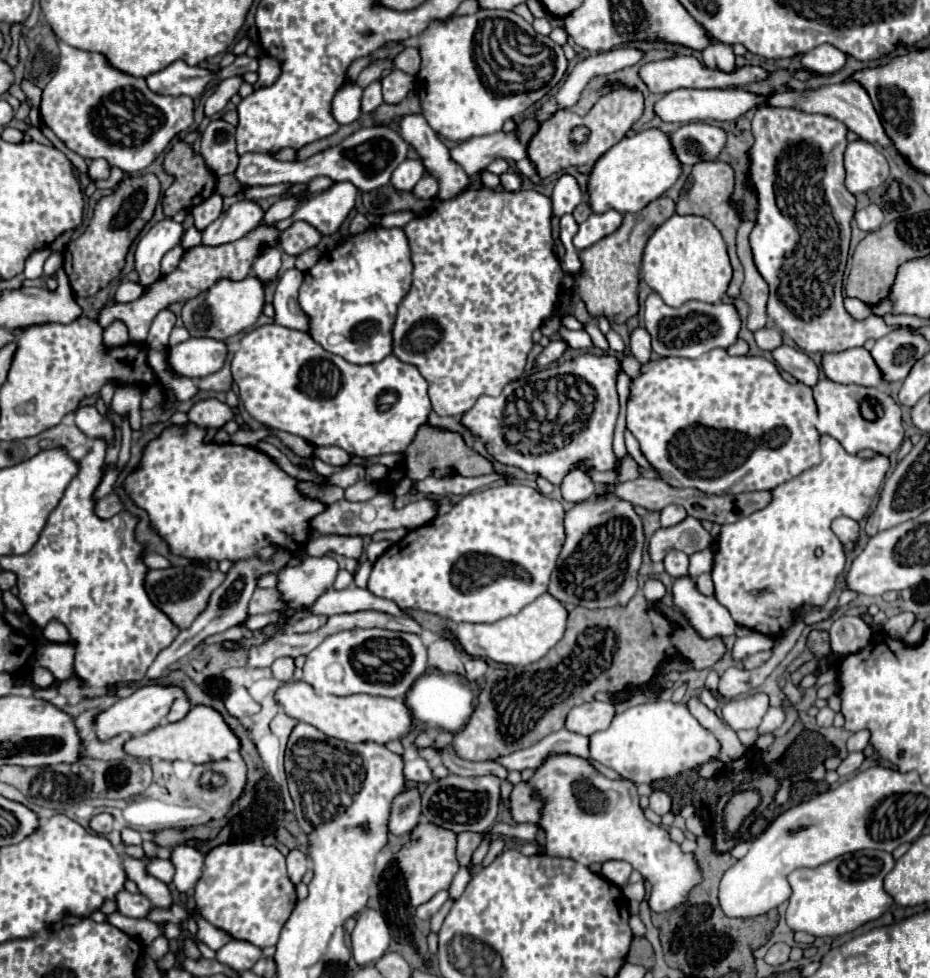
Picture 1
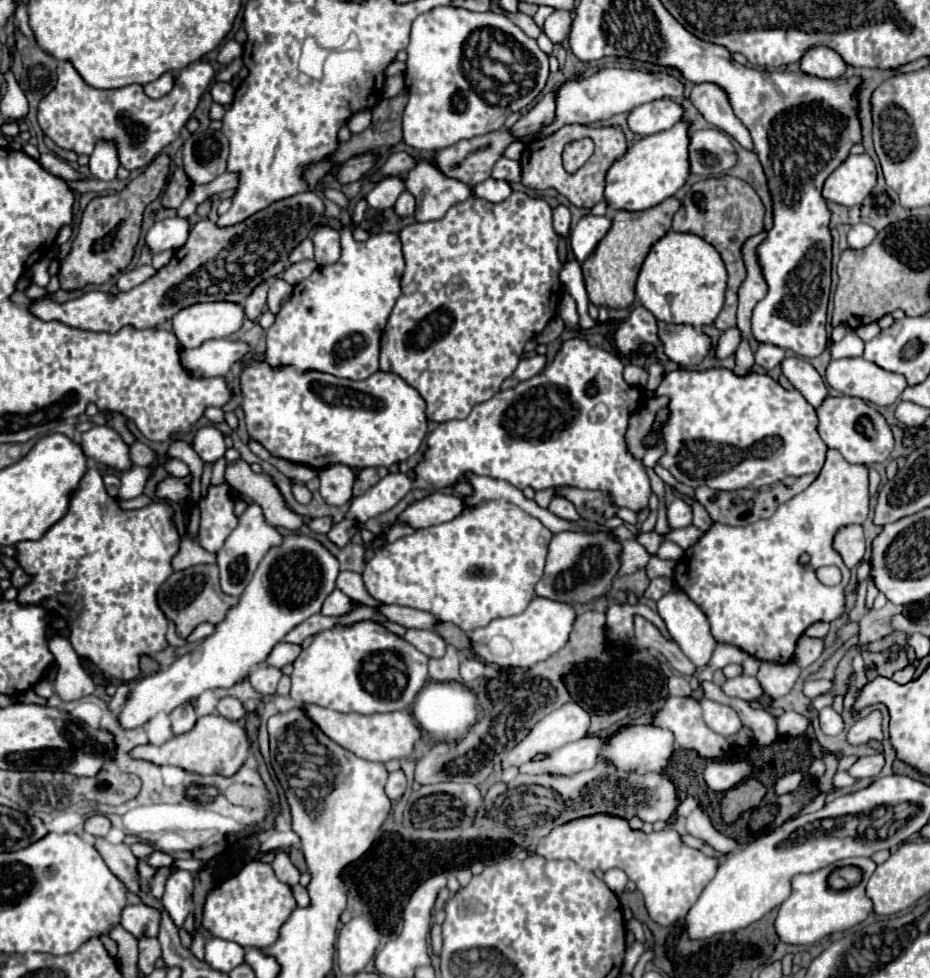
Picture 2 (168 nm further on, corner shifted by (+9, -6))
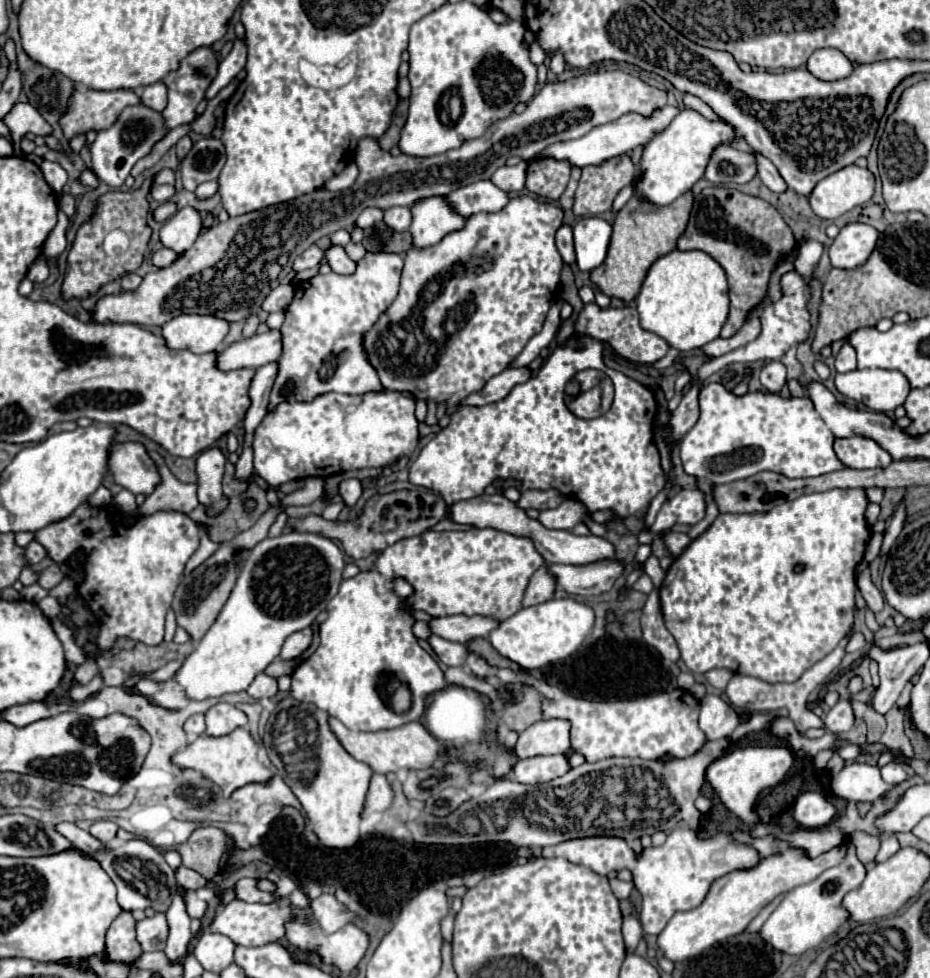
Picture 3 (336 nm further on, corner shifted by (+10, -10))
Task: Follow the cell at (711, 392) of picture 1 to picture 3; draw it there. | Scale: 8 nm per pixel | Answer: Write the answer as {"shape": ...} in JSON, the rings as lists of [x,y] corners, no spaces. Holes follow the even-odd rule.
{"shape":[[[710,382],[702,384],[698,402],[700,402],[700,418],[680,442],[680,460],[684,472],[696,476],[698,480],[706,480],[710,484],[730,484],[736,480],[746,480],[764,470],[778,472],[788,478],[810,478],[842,468],[842,462],[836,458],[832,450],[834,434],[816,414],[812,400],[806,396],[782,398],[780,394],[762,392],[762,390],[736,396],[722,382]]]}

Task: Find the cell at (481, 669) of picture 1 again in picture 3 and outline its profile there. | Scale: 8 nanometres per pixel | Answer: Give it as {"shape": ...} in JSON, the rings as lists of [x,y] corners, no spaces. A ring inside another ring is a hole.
{"shape":[[[468,654],[466,666],[470,668],[470,672],[472,672],[474,676],[484,676],[484,674],[488,672],[488,668],[490,668],[490,666],[488,666],[480,656],[476,656],[476,654]]]}

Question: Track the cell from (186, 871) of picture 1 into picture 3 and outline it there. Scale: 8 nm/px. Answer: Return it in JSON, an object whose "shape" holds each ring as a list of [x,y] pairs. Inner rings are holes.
{"shape":[[[176,888],[176,894],[172,898],[172,904],[166,910],[166,920],[170,926],[170,934],[168,934],[168,942],[164,948],[164,954],[170,960],[178,960],[186,954],[188,950],[188,942],[192,938],[190,932],[190,916],[186,912],[186,902],[184,902],[186,890],[184,888]]]}

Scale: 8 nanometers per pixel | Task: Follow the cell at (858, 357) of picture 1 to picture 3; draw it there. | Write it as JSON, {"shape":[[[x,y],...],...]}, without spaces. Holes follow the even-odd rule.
{"shape":[[[852,370],[836,374],[834,382],[840,394],[876,412],[892,412],[910,392],[910,384],[898,370]]]}

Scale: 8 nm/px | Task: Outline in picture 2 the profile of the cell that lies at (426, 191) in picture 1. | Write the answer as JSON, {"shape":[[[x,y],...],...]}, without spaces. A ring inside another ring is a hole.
{"shape":[[[407,190],[401,192],[401,196],[397,198],[393,210],[395,210],[397,216],[413,216],[413,212],[415,212],[415,198]]]}

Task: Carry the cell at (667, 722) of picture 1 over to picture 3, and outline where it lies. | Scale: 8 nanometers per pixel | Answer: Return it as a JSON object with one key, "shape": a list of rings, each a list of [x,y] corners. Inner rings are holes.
{"shape":[[[564,754],[534,756],[514,764],[514,778],[522,784],[544,784],[570,772],[570,762]]]}

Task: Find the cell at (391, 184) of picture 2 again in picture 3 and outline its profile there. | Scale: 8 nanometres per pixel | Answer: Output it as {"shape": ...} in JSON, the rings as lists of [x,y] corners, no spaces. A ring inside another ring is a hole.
{"shape":[[[366,208],[366,210],[358,216],[356,226],[360,226],[360,228],[368,228],[368,226],[372,226],[374,222],[382,220],[382,216],[384,216],[384,212],[382,212],[380,208]]]}

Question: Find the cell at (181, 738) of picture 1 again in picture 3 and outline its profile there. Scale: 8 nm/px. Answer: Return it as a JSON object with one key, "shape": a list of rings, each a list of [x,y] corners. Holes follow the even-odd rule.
{"shape":[[[236,728],[234,732],[226,734],[226,736],[198,736],[192,744],[188,744],[184,750],[178,750],[174,756],[172,756],[172,762],[180,768],[190,768],[190,770],[196,770],[196,772],[202,772],[208,780],[212,780],[214,784],[218,784],[224,792],[224,796],[228,798],[236,788],[244,786],[244,784],[250,784],[250,782],[266,782],[274,776],[274,770],[272,768],[266,768],[262,766],[258,760],[256,760],[256,742],[254,738],[242,730],[242,728]]]}

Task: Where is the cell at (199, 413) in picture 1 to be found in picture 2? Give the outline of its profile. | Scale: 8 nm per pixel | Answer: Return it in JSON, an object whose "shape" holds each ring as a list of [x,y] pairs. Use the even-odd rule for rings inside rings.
{"shape":[[[205,426],[197,432],[193,450],[199,454],[199,458],[205,464],[215,464],[219,458],[225,456],[225,440],[223,434],[215,426]]]}

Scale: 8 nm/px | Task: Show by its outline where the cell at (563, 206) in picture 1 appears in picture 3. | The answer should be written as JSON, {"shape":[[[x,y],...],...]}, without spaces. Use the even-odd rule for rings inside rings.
{"shape":[[[562,224],[556,232],[556,246],[566,264],[574,264],[574,244],[572,244],[572,226]]]}

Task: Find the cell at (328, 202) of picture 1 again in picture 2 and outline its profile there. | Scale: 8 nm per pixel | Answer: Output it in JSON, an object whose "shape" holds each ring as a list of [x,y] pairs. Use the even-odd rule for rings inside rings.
{"shape":[[[319,226],[313,236],[313,244],[315,244],[315,262],[319,266],[335,264],[339,260],[339,254],[341,254],[339,232],[335,232],[333,228]]]}

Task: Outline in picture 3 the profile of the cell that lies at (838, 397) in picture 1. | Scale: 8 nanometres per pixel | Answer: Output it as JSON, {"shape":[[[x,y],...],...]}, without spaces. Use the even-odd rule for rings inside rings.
{"shape":[[[866,436],[836,438],[834,452],[838,460],[848,468],[884,468],[892,462],[892,456]]]}

